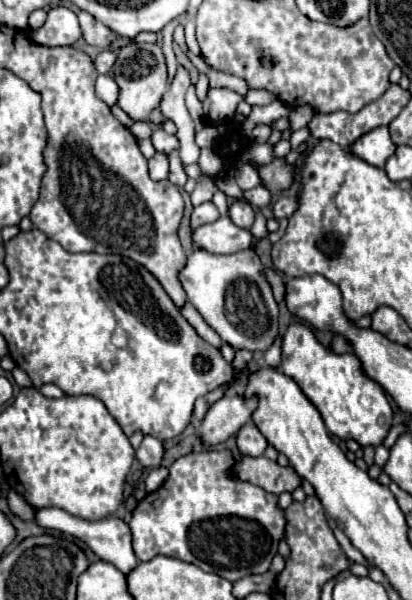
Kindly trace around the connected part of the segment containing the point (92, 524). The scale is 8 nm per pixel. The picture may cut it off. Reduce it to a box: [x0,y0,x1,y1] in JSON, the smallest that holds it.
[35,508,137,574]

